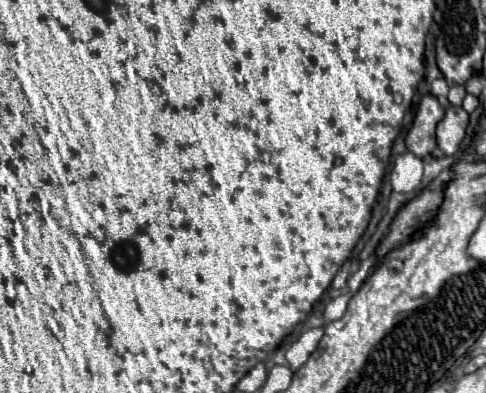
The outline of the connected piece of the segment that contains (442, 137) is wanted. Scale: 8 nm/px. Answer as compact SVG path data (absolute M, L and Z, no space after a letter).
M448 107L444 119L438 123L436 141L444 155L454 155L466 135L468 113L462 107Z

